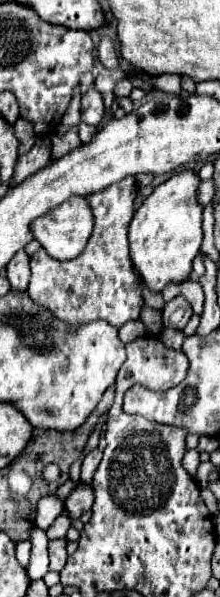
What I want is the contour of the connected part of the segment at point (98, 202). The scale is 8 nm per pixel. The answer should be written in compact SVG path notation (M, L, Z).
M130 176L122 182L108 186L106 190L86 196L94 216L94 232L84 252L74 260L54 260L42 248L30 258L32 276L28 284L28 294L34 302L46 306L58 320L70 326L92 320L106 320L108 324L120 328L128 320L136 320L140 316L144 298L140 278L134 272L128 252L128 224L134 216L136 194L136 178Z

